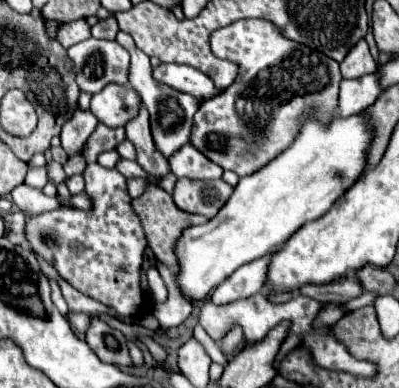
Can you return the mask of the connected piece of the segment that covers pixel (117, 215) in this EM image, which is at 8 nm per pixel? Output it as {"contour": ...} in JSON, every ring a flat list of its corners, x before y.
{"contour":[[92,163,84,169,85,192,92,200,90,211,62,207,26,221,26,239,30,247,50,261,80,293,114,307,120,315,140,315,144,295,140,291,140,265,146,249,146,237,136,213,130,209,126,179,116,169,104,169]]}

